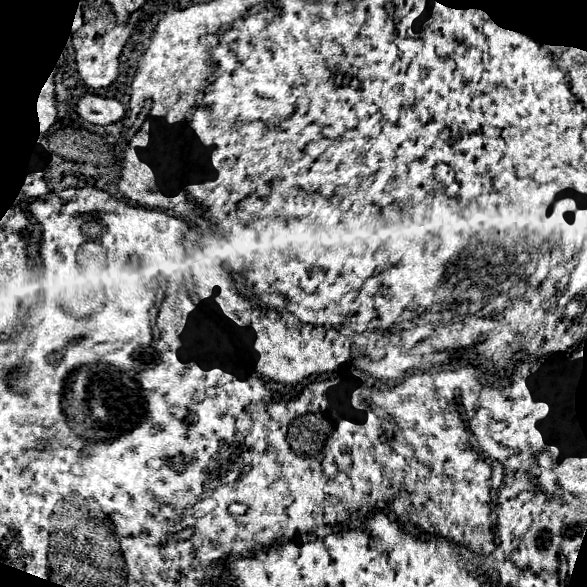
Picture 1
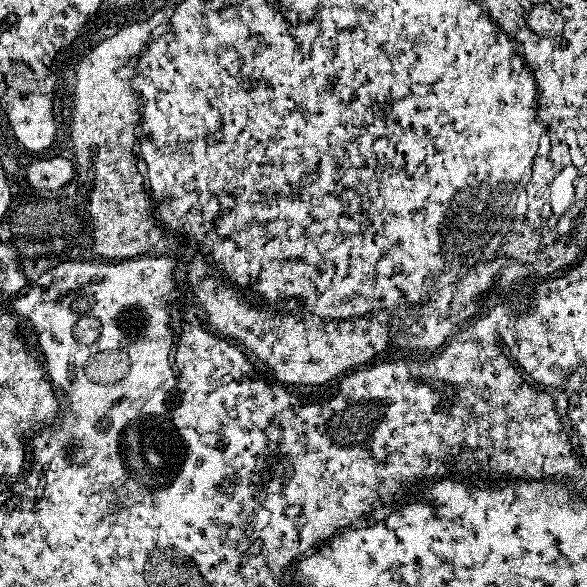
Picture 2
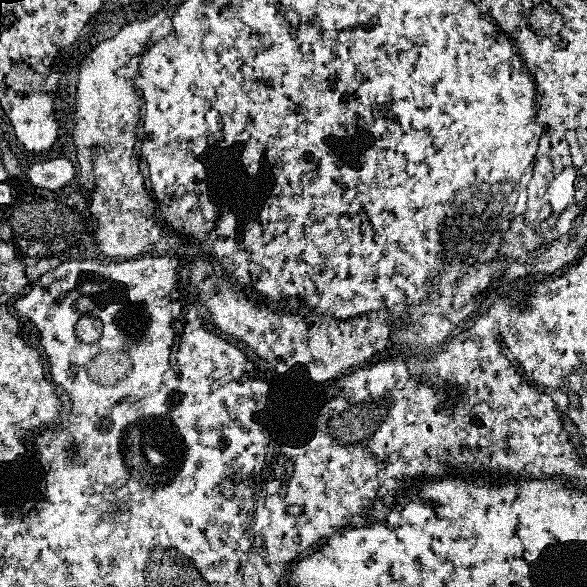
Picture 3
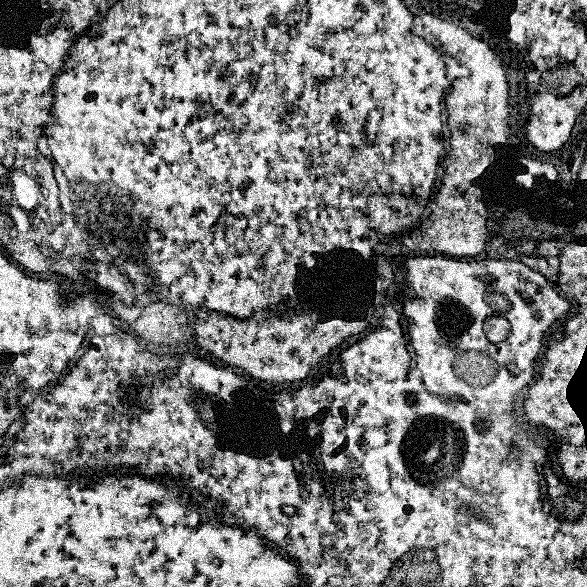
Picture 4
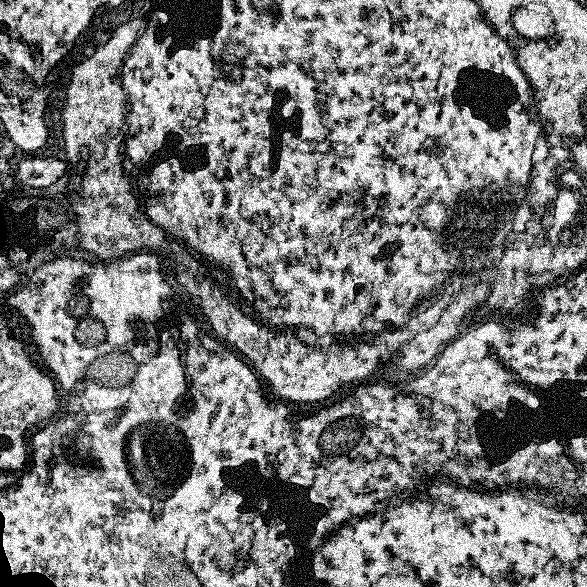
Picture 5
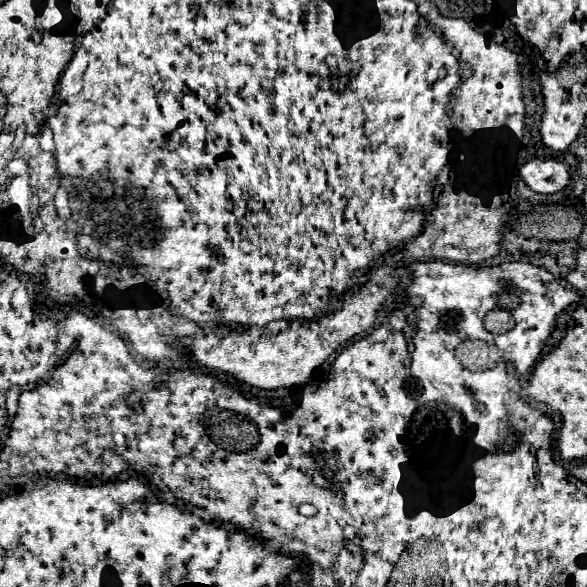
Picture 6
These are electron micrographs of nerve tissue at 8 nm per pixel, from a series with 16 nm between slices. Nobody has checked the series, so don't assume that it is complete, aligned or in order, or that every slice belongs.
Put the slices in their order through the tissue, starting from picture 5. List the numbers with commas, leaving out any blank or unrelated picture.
5, 6, 1, 2, 3, 4

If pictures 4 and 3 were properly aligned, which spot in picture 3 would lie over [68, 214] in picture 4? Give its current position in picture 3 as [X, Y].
[518, 214]

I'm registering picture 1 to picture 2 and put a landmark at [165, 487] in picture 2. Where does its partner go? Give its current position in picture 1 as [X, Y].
[103, 441]

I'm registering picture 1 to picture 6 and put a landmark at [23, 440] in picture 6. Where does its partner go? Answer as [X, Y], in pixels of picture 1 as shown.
[476, 513]

